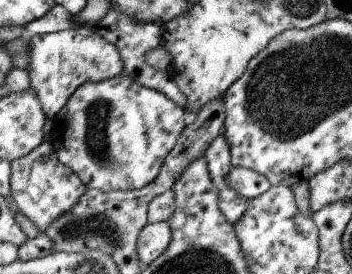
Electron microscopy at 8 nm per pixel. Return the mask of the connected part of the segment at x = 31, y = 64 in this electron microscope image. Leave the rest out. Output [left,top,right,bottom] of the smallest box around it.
[27,28,124,119]

